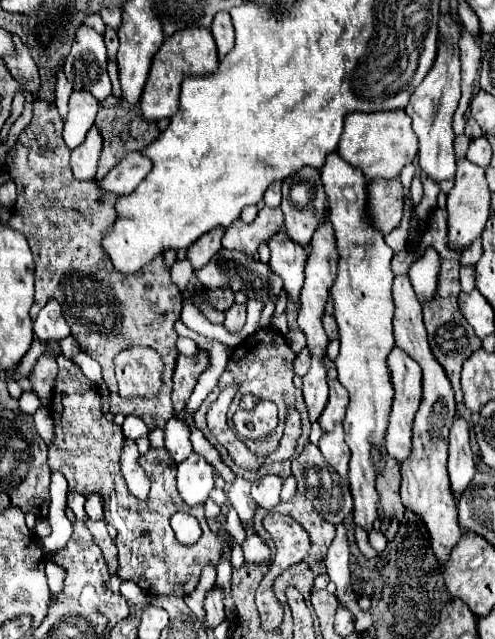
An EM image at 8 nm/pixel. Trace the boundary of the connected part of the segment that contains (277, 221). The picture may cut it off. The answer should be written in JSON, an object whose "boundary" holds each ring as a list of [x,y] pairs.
{"boundary":[[[261,208],[257,218],[251,224],[243,220],[235,220],[231,228],[225,232],[221,244],[229,250],[239,250],[245,254],[257,254],[261,242],[267,242],[275,232],[283,228],[283,212],[281,208]]]}

